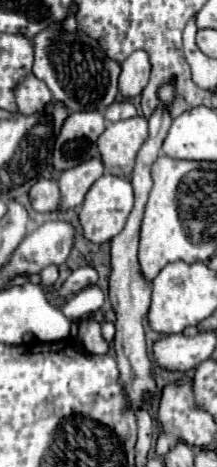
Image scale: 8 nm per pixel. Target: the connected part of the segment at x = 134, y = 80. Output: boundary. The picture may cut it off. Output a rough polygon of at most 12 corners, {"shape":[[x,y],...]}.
{"shape":[[144,51],[124,63],[118,91],[132,99],[144,91],[150,63]]}

